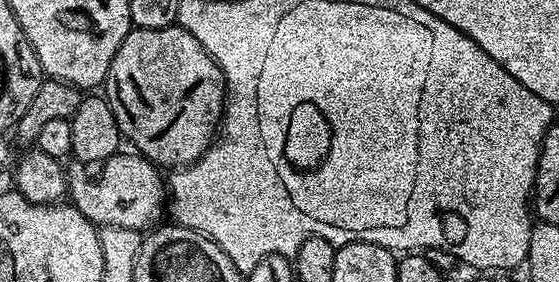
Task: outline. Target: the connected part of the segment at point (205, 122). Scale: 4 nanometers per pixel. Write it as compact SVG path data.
M131 27L112 58L104 95L116 114L119 132L134 143L133 151L155 166L178 170L200 159L210 147L226 106L226 83L218 63L188 30Z

